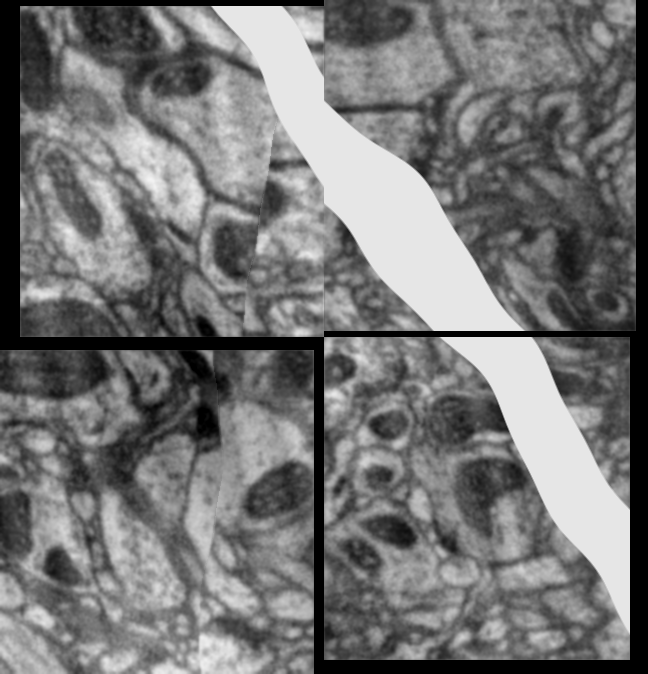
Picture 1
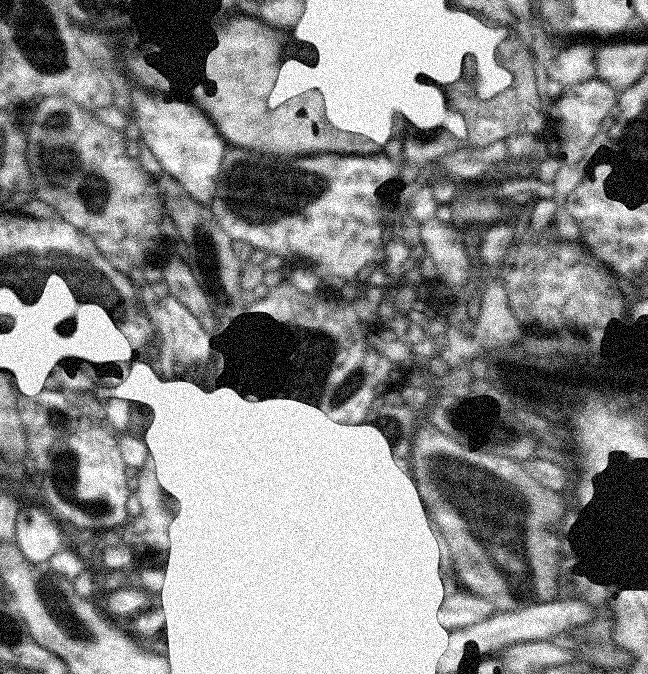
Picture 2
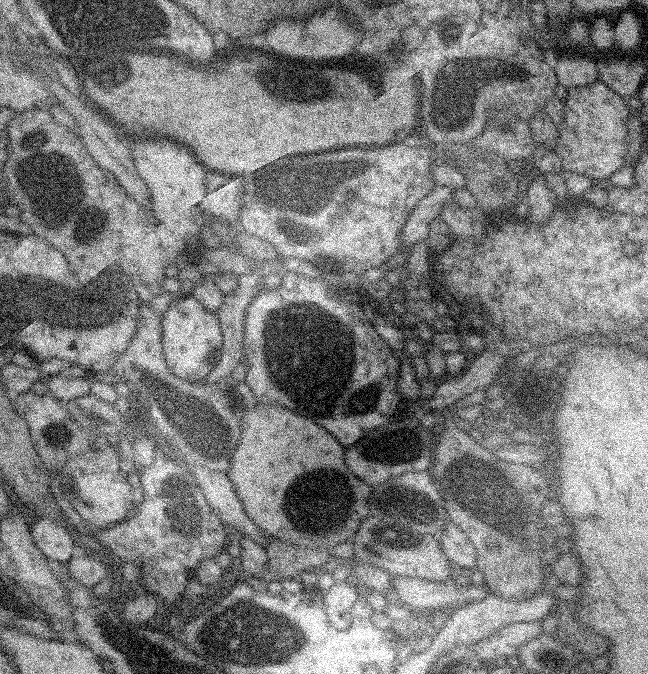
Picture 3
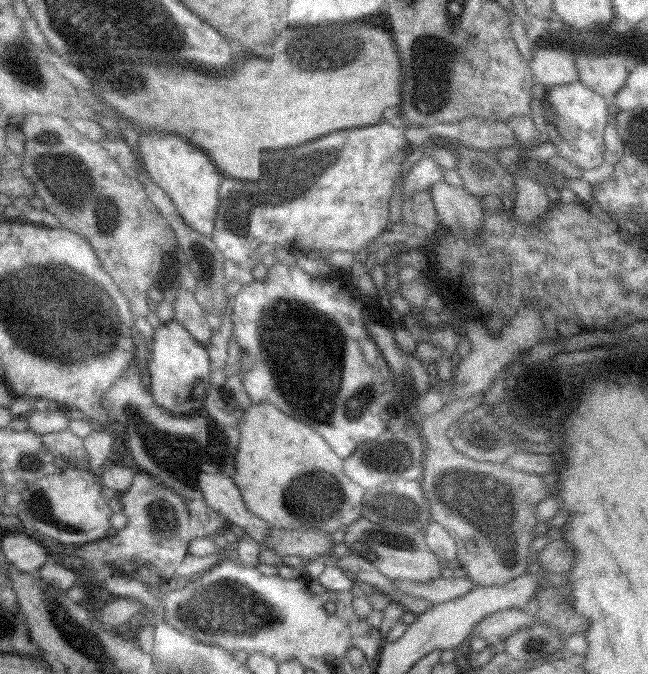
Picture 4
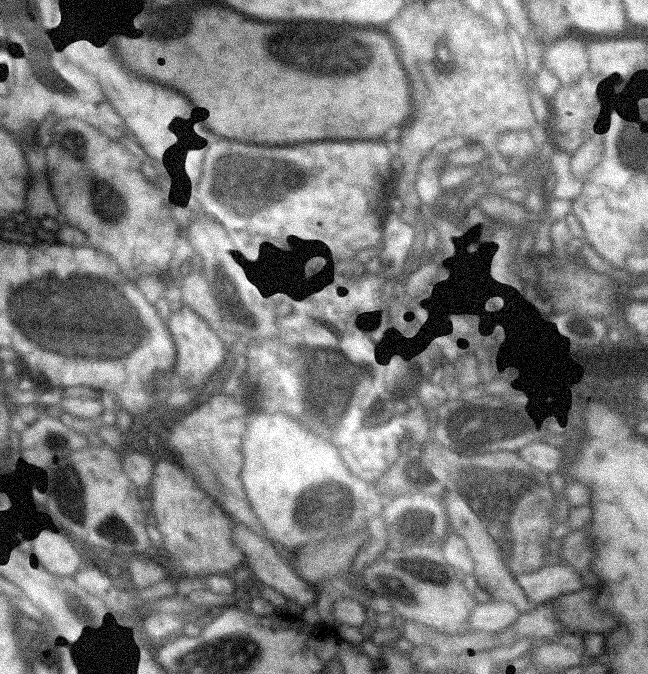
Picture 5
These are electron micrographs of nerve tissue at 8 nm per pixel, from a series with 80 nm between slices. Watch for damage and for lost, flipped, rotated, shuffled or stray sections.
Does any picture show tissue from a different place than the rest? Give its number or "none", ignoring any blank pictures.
none

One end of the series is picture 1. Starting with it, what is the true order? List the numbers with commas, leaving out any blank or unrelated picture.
1, 5, 2, 4, 3

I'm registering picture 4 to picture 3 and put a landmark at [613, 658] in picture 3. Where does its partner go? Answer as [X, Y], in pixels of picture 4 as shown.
[580, 643]

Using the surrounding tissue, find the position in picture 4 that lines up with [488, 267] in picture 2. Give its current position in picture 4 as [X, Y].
[518, 250]

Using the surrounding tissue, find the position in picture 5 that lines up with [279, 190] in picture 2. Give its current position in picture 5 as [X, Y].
[268, 181]

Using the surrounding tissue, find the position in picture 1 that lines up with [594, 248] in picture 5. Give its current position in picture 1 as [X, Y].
[626, 215]

